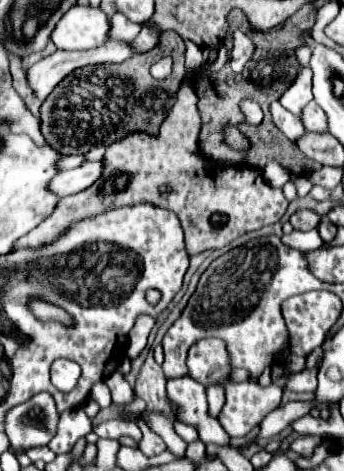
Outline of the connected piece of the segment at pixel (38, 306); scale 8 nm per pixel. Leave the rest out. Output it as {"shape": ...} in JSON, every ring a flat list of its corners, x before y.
{"shape":[[31,302,31,310,39,320,59,320,63,324,71,322,71,318,65,310,57,308,57,306,51,306,51,304,45,304,45,302]]}

